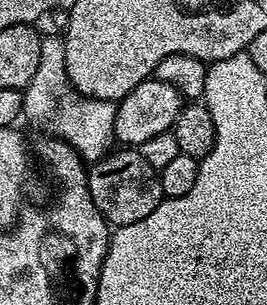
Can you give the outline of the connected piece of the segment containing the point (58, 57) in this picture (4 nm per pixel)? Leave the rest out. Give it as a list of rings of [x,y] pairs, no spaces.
[[[45,34],[40,40],[37,72],[23,88],[21,114],[25,120],[34,119],[39,113],[46,117],[50,113],[50,107],[55,107],[57,113],[60,114],[61,135],[59,136],[79,152],[81,159],[93,163],[113,150],[116,103],[108,99],[88,99],[84,96],[77,96],[69,81],[65,65],[66,47],[63,36]]]

